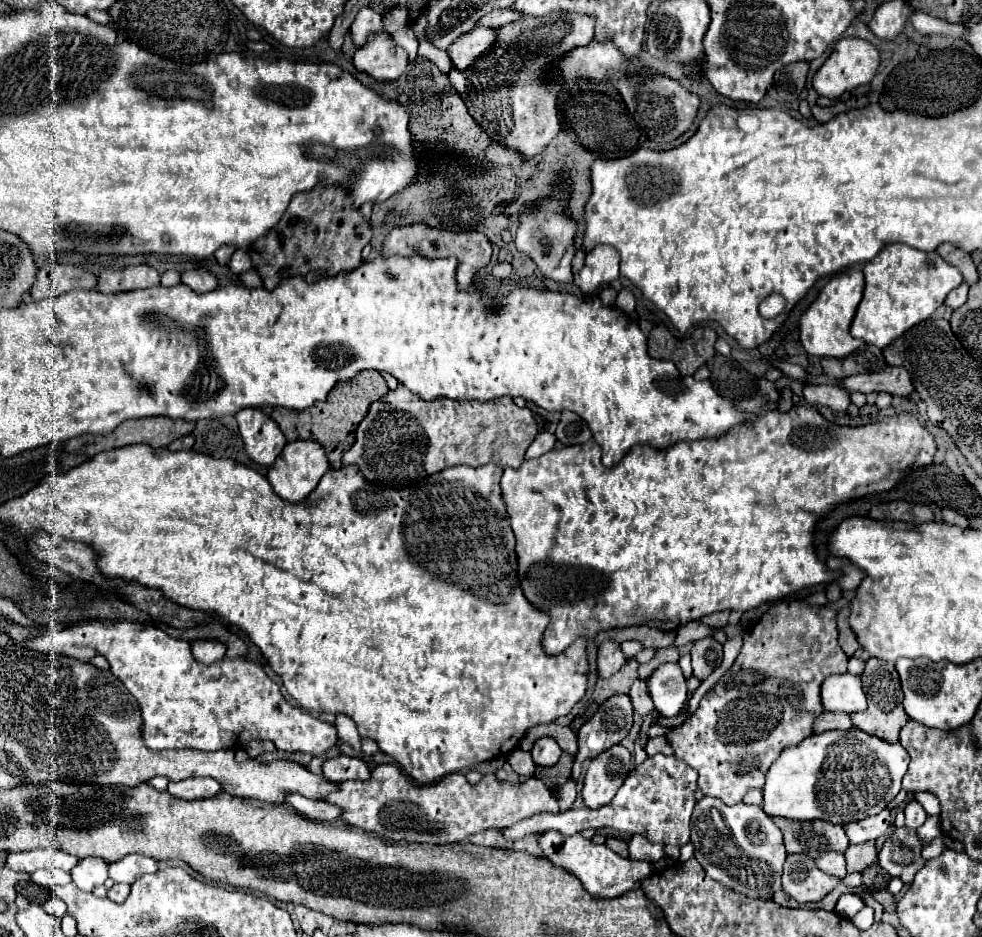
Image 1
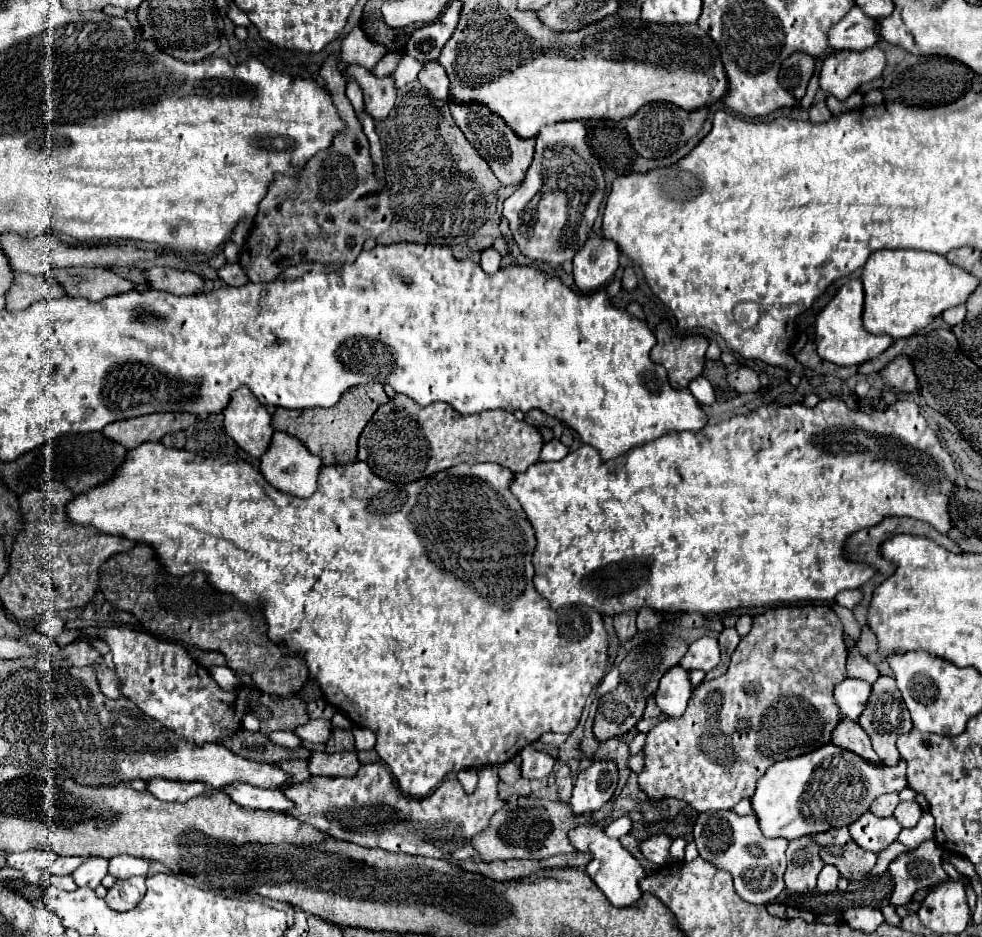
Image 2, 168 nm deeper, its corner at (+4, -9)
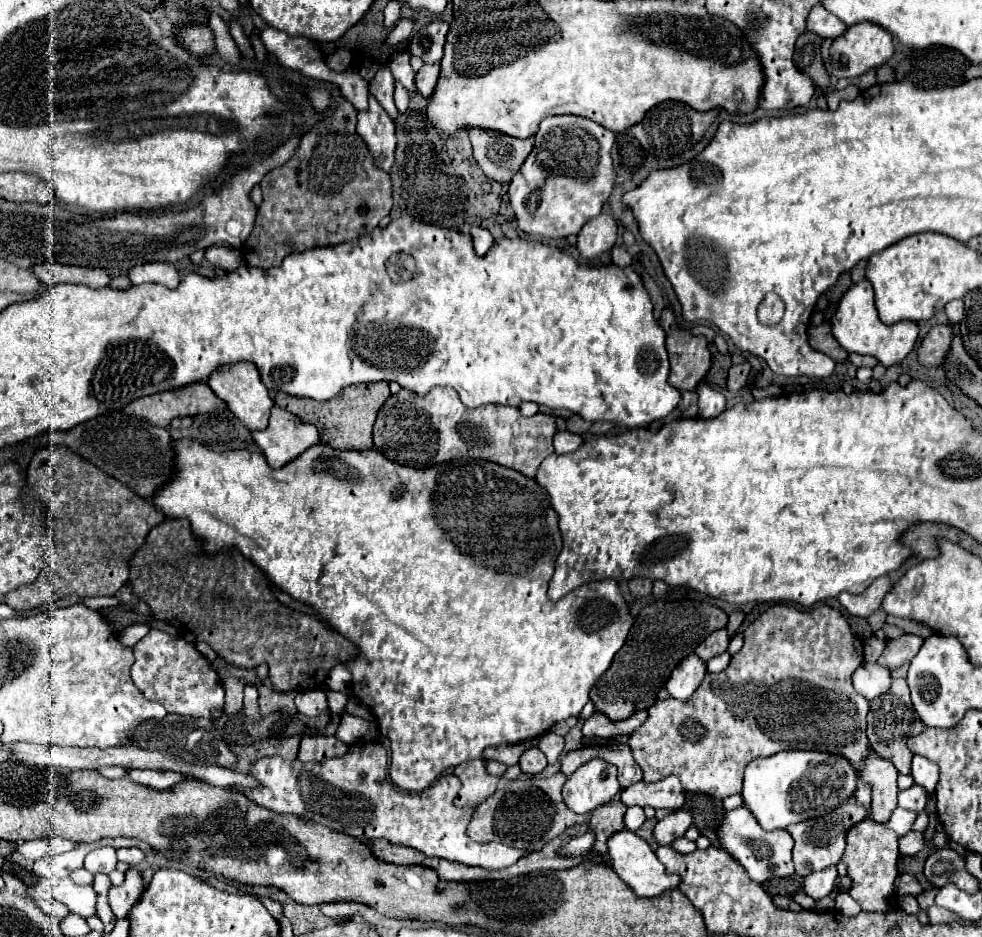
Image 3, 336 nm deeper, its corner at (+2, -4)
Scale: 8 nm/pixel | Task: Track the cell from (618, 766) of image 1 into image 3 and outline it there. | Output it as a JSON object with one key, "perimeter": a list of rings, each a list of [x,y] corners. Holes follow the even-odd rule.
{"perimeter":[[[590,759],[580,765],[566,779],[562,789],[564,801],[574,813],[590,813],[610,803],[618,793],[620,783],[616,779],[616,767],[602,759]]]}

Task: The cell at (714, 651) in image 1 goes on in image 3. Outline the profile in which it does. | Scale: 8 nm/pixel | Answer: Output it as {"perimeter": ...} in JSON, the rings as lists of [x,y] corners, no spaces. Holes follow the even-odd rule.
{"perimeter":[[[726,629],[714,631],[714,633],[710,633],[710,635],[706,637],[706,641],[704,641],[704,643],[700,643],[700,645],[698,645],[696,655],[698,655],[700,659],[708,661],[708,659],[712,659],[712,657],[716,657],[716,655],[724,653],[724,651],[728,649],[728,643],[730,643],[730,635],[728,635],[728,631],[726,631]]]}

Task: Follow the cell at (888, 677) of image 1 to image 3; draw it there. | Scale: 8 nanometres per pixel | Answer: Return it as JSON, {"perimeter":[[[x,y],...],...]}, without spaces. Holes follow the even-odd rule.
{"perimeter":[[[894,679],[888,693],[876,697],[870,701],[870,713],[868,713],[868,739],[870,747],[878,757],[884,757],[886,761],[892,761],[894,767],[900,773],[910,775],[910,761],[914,753],[906,747],[908,737],[914,737],[924,731],[924,723],[916,715],[912,701],[910,701],[910,689],[904,679]]]}

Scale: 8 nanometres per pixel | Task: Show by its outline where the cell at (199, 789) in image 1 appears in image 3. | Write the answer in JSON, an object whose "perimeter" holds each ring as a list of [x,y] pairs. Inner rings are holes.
{"perimeter":[[[130,769],[132,781],[140,785],[148,785],[152,789],[170,789],[174,783],[186,779],[176,771],[154,771],[154,769]]]}

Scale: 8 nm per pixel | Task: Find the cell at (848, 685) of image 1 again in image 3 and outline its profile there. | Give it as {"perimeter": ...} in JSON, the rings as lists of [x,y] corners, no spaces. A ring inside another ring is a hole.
{"perimeter":[[[864,663],[854,673],[854,689],[858,693],[862,693],[868,701],[886,693],[890,689],[890,685],[892,685],[890,669],[878,665],[878,663]]]}

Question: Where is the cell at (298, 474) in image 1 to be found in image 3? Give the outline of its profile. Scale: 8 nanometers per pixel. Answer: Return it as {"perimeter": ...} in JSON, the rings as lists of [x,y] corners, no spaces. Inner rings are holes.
{"perimeter":[[[278,405],[272,407],[268,427],[262,431],[252,431],[252,437],[272,467],[286,465],[320,441],[318,429],[312,423],[304,423],[300,417]]]}

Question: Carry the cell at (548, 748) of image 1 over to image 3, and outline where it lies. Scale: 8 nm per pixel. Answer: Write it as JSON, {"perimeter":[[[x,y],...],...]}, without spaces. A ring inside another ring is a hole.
{"perimeter":[[[538,747],[528,749],[528,751],[520,757],[520,769],[522,769],[522,773],[538,775],[544,767],[546,767],[546,755],[544,755]]]}

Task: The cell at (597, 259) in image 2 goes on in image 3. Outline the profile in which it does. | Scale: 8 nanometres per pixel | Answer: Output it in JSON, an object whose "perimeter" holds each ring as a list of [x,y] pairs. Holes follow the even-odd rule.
{"perimeter":[[[610,213],[592,217],[578,233],[578,251],[586,259],[594,259],[604,251],[610,251],[616,241],[616,219]]]}

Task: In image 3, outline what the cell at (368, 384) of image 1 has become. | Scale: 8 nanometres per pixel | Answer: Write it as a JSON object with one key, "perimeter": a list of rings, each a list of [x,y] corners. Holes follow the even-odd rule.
{"perimeter":[[[362,383],[348,389],[342,389],[340,395],[328,401],[312,401],[308,397],[294,397],[286,393],[276,395],[276,403],[300,417],[306,423],[314,423],[320,433],[320,441],[334,447],[334,449],[368,449],[372,447],[372,427],[376,415],[384,401],[390,397],[388,383]]]}

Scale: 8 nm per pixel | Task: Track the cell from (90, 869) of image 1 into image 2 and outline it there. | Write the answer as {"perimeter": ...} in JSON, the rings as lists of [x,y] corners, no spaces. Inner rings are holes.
{"perimeter":[[[86,858],[84,864],[78,866],[78,870],[74,870],[72,878],[74,878],[76,886],[94,890],[106,874],[108,874],[108,860],[106,858]]]}

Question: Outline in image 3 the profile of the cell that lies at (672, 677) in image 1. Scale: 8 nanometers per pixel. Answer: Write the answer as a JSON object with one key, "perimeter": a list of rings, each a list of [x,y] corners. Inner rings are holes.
{"perimeter":[[[696,653],[688,655],[670,675],[666,689],[668,693],[678,699],[678,701],[686,701],[698,687],[700,681],[706,675],[706,661],[700,661],[700,657],[696,657]]]}

